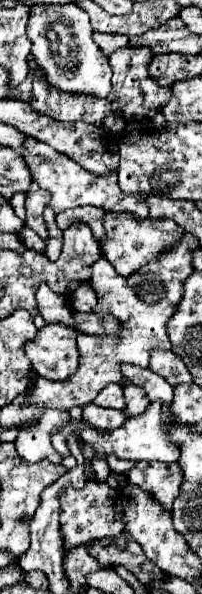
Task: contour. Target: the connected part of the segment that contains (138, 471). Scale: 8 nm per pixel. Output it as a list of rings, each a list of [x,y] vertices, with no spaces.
[[[140,461],[128,471],[128,481],[148,491],[166,511],[172,511],[182,485],[182,469],[178,463]]]

